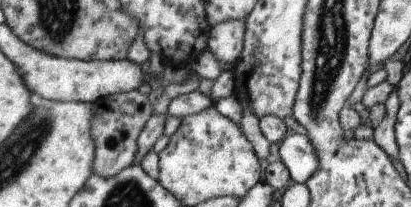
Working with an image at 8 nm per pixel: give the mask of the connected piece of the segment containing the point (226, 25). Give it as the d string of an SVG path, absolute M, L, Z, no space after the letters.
M245 19L228 20L212 28L208 48L215 53L221 65L231 63L235 66L244 51L247 31L248 22Z

